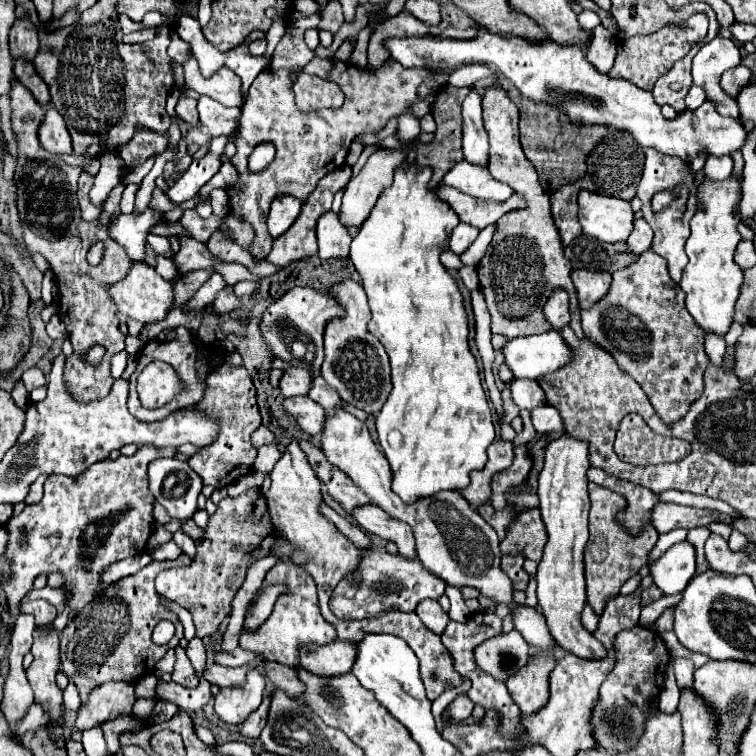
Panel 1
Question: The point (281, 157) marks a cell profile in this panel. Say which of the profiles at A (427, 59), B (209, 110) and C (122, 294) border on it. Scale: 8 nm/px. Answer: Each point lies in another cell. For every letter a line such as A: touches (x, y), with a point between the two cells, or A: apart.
A: touches (408, 67)
B: touches (240, 117)
C: apart

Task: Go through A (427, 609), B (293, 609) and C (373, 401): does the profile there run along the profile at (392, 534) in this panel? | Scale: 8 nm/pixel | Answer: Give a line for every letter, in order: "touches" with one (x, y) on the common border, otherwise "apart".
A: apart
B: apart
C: apart

